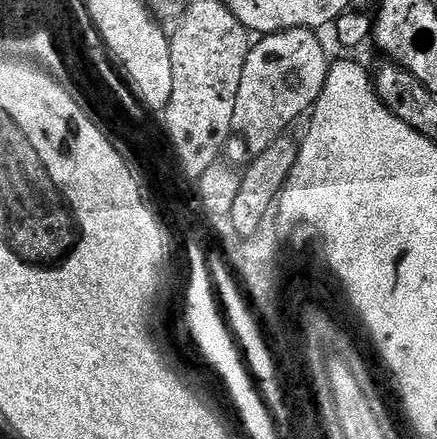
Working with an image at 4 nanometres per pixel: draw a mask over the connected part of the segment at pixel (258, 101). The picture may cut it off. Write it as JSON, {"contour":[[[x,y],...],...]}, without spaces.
{"contour":[[[291,28],[267,33],[251,47],[242,71],[232,131],[224,151],[229,163],[240,166],[251,164],[287,131],[285,129],[292,122],[315,105],[330,70],[330,59],[317,36],[313,29]]]}

